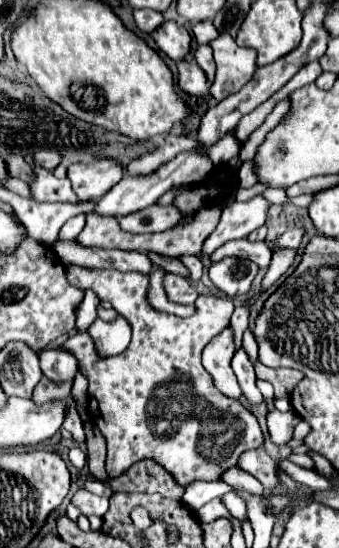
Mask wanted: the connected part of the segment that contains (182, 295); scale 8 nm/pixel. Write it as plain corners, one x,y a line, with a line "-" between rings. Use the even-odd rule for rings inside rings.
174,273
164,275
163,287
172,303
188,305
188,303
194,303
196,297
198,297
196,287
192,287
186,277
180,277
180,275
174,275

